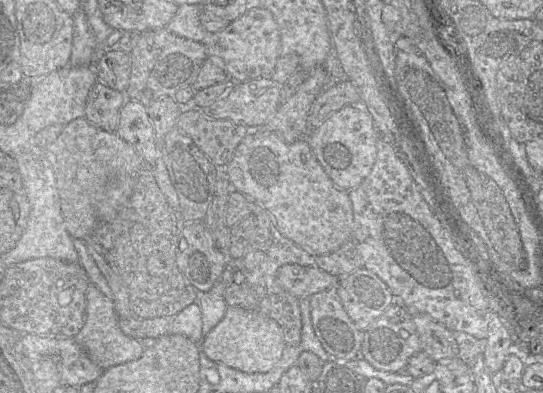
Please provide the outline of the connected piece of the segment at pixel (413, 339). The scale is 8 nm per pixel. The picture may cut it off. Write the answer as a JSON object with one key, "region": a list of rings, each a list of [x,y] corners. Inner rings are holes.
{"region":[[[394,302],[363,332],[361,355],[375,368],[401,372],[408,359],[421,350],[421,343],[412,315],[400,302]]]}

